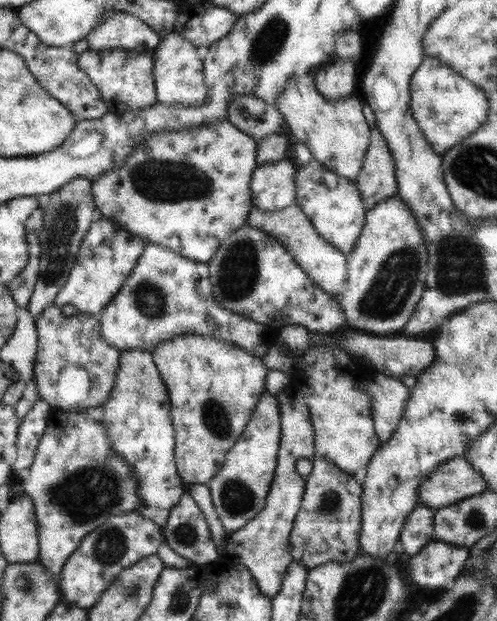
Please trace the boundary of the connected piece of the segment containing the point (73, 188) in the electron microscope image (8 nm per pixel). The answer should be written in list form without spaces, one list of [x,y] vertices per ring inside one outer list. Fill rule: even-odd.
[[[73,179],[66,185],[57,188],[55,192],[45,195],[41,199],[42,219],[45,228],[41,230],[39,243],[41,243],[40,271],[34,290],[30,296],[29,314],[31,320],[37,323],[37,318],[43,310],[55,303],[55,298],[70,275],[71,268],[75,264],[79,245],[85,232],[91,226],[98,214],[93,202],[92,183],[87,179]]]

